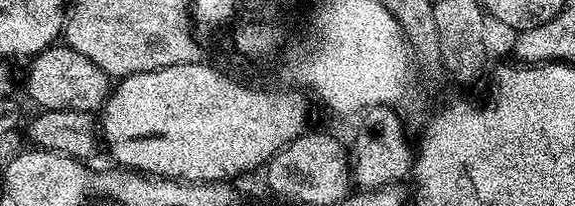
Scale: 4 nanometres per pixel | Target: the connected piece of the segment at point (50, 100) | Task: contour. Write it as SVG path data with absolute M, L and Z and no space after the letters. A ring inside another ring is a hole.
M55 43L49 49L43 49L29 62L29 65L30 74L26 77L26 93L42 111L71 109L94 113L105 106L106 99L112 92L112 81L105 70L65 43Z

